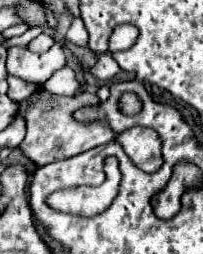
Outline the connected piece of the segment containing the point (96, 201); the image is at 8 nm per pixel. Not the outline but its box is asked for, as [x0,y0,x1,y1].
[47,156,121,217]

